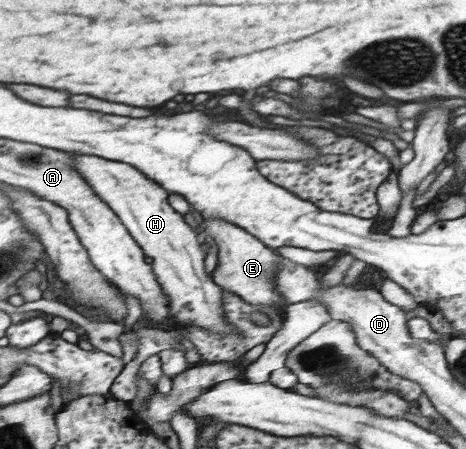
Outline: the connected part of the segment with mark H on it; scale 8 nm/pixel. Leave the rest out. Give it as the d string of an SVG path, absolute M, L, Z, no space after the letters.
M71 153L71 163L74 170L78 171L92 190L119 215L122 223L131 231L134 239L143 247L145 255L153 265L156 277L168 294L171 303L172 317L175 319L175 326L186 327L188 324L198 324L208 330L214 330L220 334L232 334L238 329L234 329L232 323L228 323L228 317L224 315L224 290L213 279L213 275L206 273L203 243L195 228L190 227L184 216L172 207L169 203L170 193L156 181L148 178L139 168L131 164L122 163L115 160L103 159L96 155L83 155L82 153Z

